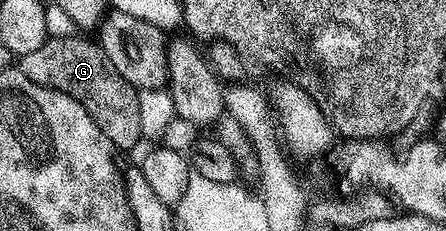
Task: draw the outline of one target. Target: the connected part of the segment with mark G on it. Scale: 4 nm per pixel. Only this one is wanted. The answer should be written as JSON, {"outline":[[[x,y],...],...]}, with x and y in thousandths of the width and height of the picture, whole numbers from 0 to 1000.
{"outline":[[[188,152],[108,160],[72,229],[43,251],[40,294],[67,351],[182,437],[202,476],[211,524],[233,554],[249,623],[269,654],[285,649],[321,597],[309,385],[265,316],[262,286],[253,281],[220,177],[182,156]]]}

